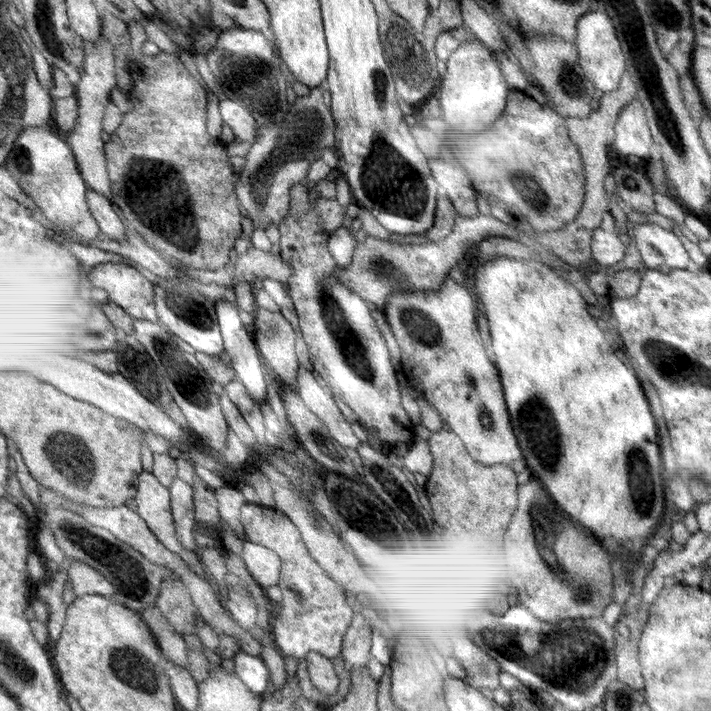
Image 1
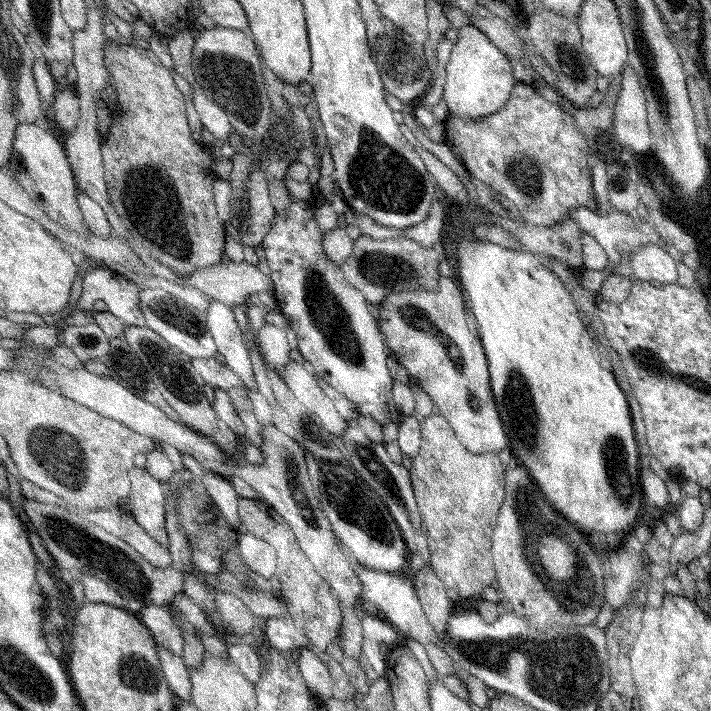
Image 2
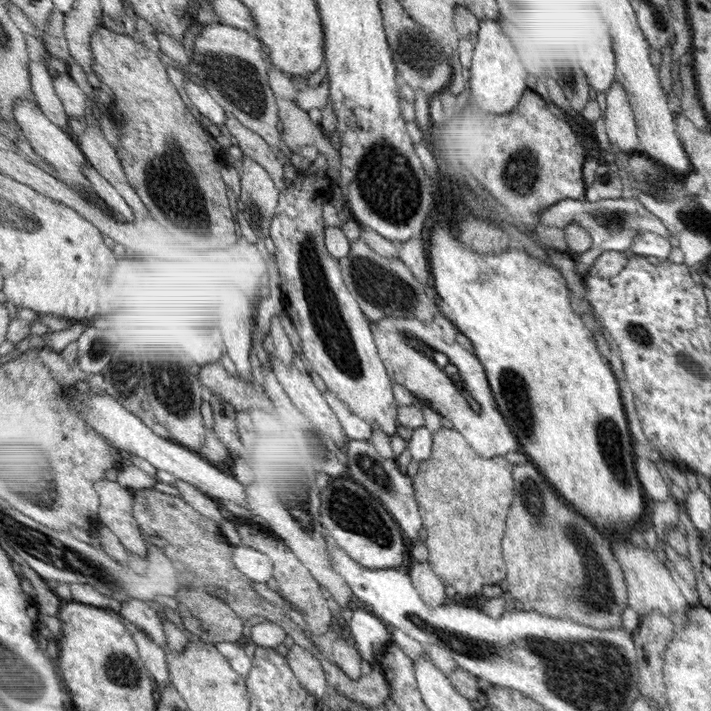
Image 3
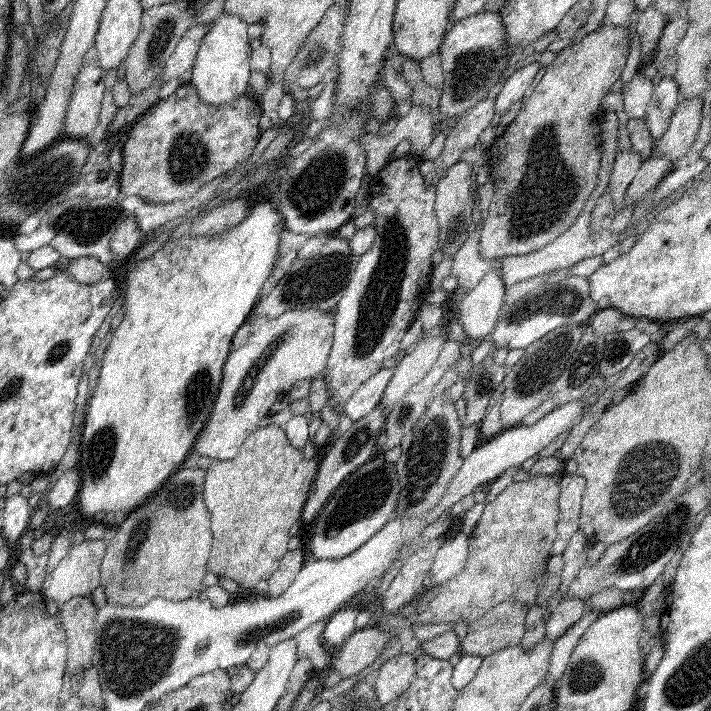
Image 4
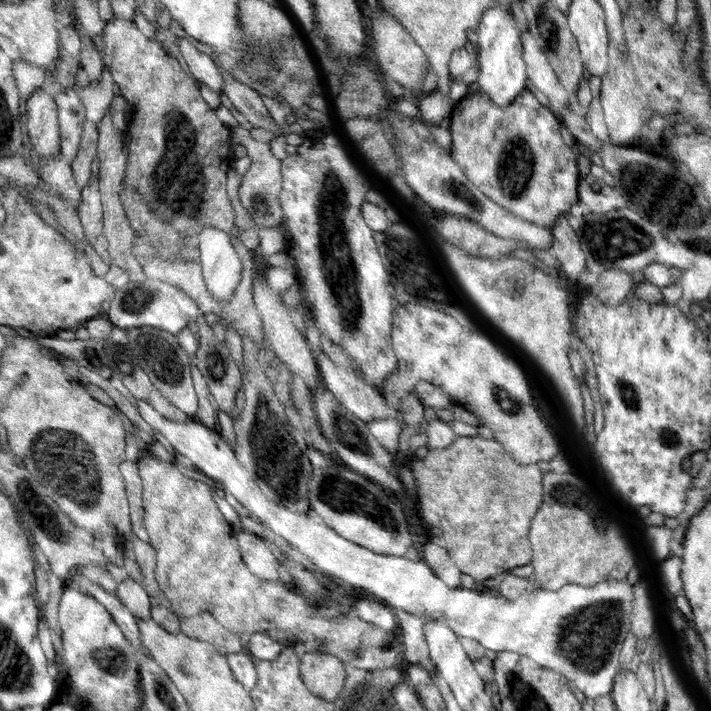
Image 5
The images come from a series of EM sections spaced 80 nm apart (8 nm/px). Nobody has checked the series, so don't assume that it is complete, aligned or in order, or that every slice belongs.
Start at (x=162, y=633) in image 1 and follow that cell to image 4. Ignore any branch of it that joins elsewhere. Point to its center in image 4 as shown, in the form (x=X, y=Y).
(x=565, y=613)

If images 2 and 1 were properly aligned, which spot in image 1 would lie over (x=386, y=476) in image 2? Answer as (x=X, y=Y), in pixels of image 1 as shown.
(x=394, y=485)

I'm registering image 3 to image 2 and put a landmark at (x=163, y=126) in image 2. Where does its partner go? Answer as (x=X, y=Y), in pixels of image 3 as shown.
(x=166, y=118)

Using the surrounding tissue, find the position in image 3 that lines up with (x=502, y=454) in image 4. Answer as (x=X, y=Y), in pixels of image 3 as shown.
(x=193, y=471)

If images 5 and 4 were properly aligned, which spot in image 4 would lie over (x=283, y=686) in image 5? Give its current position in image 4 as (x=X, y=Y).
(x=429, y=685)

